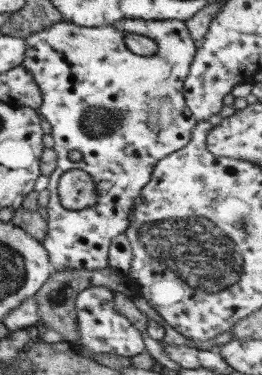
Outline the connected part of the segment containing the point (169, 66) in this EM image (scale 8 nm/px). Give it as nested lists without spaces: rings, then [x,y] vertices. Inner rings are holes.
[[[125,19],[102,27],[84,27],[63,20],[25,39],[25,60],[21,66],[29,71],[39,86],[42,94],[39,114],[45,116],[51,125],[50,134],[55,142],[52,149],[57,153],[57,164],[46,189],[50,194],[46,206],[48,229],[42,240],[55,271],[107,267],[112,240],[129,226],[134,200],[151,181],[154,166],[192,139],[198,121],[186,106],[183,86],[197,48],[198,43],[189,35],[183,20]],[[131,33],[155,41],[157,54],[147,58],[132,54],[125,44],[125,35]],[[73,150],[81,152],[80,161],[69,159],[69,152]],[[73,169],[81,169],[93,178],[98,200],[89,208],[72,211],[61,206],[57,183],[65,172]]]

